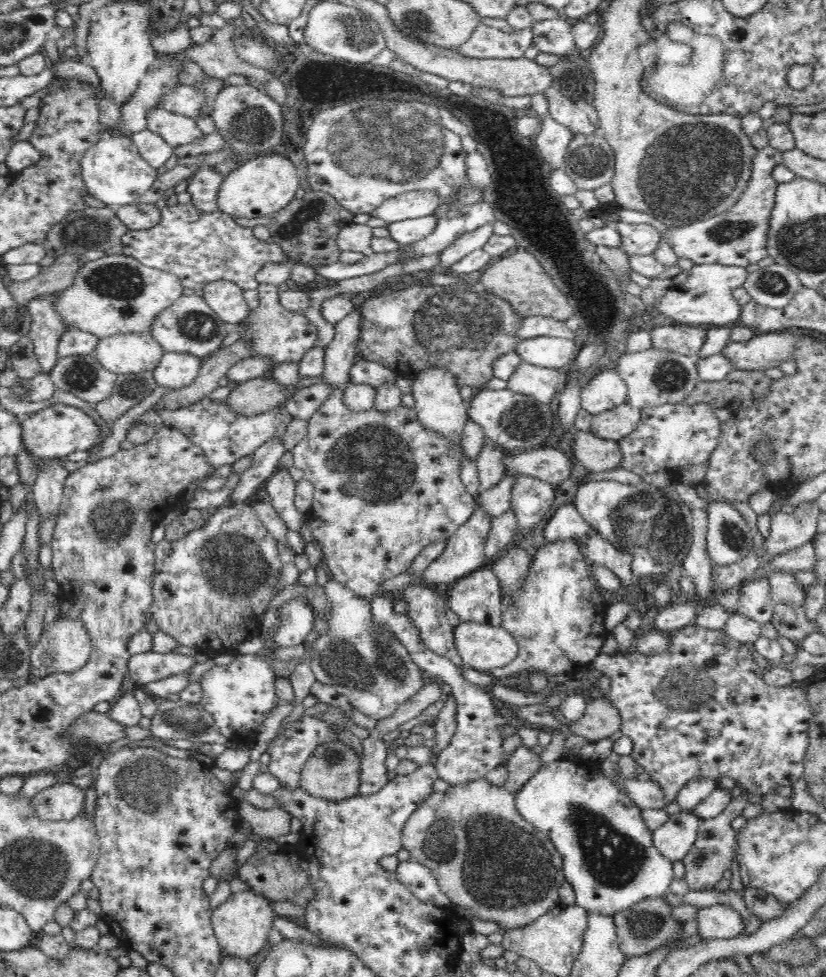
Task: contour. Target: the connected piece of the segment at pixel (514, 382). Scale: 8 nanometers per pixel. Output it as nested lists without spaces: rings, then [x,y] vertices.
[[[521,361],[510,376],[507,387],[518,394],[532,396],[540,404],[548,404],[554,403],[562,385],[560,370]]]

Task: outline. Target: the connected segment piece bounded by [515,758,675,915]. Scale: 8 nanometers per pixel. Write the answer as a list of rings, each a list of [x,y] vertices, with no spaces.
[[[563,758],[542,765],[515,794],[515,802],[520,816],[550,837],[562,855],[565,880],[576,891],[576,904],[587,911],[613,915],[641,900],[663,897],[675,875],[673,862],[654,846],[653,831],[642,818],[643,810],[630,801],[620,782],[613,782],[600,772],[600,763],[590,759],[586,764],[578,764]]]

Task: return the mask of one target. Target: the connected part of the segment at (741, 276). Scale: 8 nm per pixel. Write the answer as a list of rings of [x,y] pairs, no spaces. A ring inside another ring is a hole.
[[[713,264],[694,265],[688,271],[688,280],[674,286],[660,297],[649,310],[650,316],[671,318],[675,324],[690,327],[728,327],[739,324],[742,307],[736,301],[733,290],[743,286],[748,271],[745,267]]]

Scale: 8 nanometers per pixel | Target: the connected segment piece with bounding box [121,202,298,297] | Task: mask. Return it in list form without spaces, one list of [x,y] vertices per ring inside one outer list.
[[[190,202],[188,204],[178,203],[174,206],[165,206],[161,210],[161,216],[161,222],[152,228],[126,232],[126,235],[121,239],[123,254],[134,257],[136,261],[144,266],[176,275],[180,279],[181,285],[184,288],[192,288],[196,296],[202,297],[204,286],[216,280],[228,280],[236,283],[243,291],[256,290],[259,287],[256,273],[266,263],[274,261],[290,265],[298,263],[290,261],[272,238],[264,242],[256,239],[253,228],[242,227],[234,223],[234,218],[224,212],[217,211],[204,215]]]

